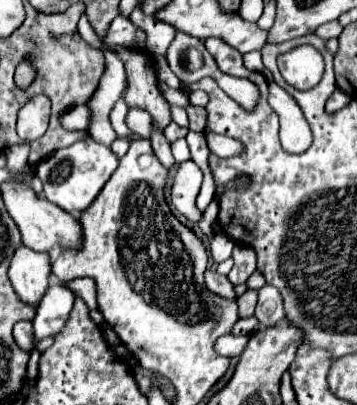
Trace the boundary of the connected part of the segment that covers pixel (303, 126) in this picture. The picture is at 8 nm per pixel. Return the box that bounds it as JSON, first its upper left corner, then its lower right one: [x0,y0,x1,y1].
[268,81,312,153]

